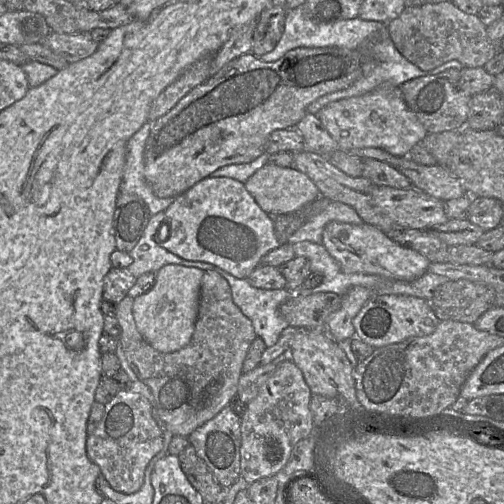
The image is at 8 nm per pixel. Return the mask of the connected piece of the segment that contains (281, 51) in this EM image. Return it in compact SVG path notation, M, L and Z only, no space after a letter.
M302 5L294 9L287 10L284 31L280 41L274 50L259 58L264 62L274 62L288 51L299 47L339 47L350 50L362 49L367 56L367 60L363 65L363 73L355 83L347 89L322 96L309 105L308 112L315 115L331 102L350 97L362 96L373 91L382 84L391 84L400 87L404 82L414 78L437 75L452 68L460 70L464 68L457 60L451 60L432 70L421 70L419 67L408 61L397 50L394 42L388 34L387 24L378 21L363 20L360 17L335 22L316 22L303 13Z

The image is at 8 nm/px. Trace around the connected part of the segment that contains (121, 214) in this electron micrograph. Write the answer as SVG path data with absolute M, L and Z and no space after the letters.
M119 192L113 214L116 249L130 252L141 238L150 218L149 208L142 198Z

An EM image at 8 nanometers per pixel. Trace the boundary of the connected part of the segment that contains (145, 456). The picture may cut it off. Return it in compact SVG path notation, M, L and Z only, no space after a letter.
M119 390L104 406L104 413L97 428L87 436L87 456L100 468L104 478L115 491L133 494L143 485L147 465L162 450L163 434L153 417L151 404L139 393L131 390Z

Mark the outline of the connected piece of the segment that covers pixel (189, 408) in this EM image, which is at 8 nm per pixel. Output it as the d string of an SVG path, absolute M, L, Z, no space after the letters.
M206 270L201 280L192 339L178 351L162 353L155 350L139 333L132 306L133 298L127 295L116 304L114 316L120 325L118 343L135 375L150 388L158 417L174 436L188 437L236 397L243 362L257 337L252 322L234 304L226 279L212 270Z

